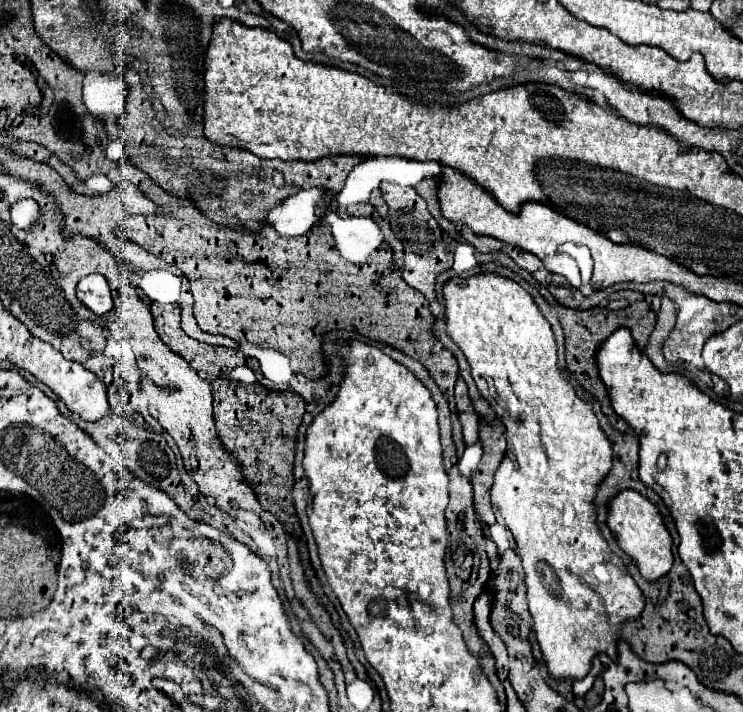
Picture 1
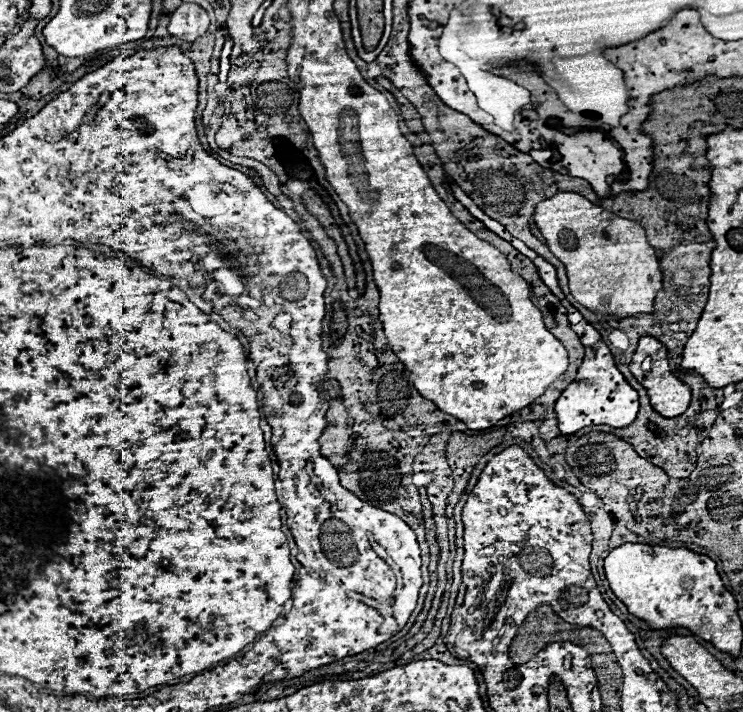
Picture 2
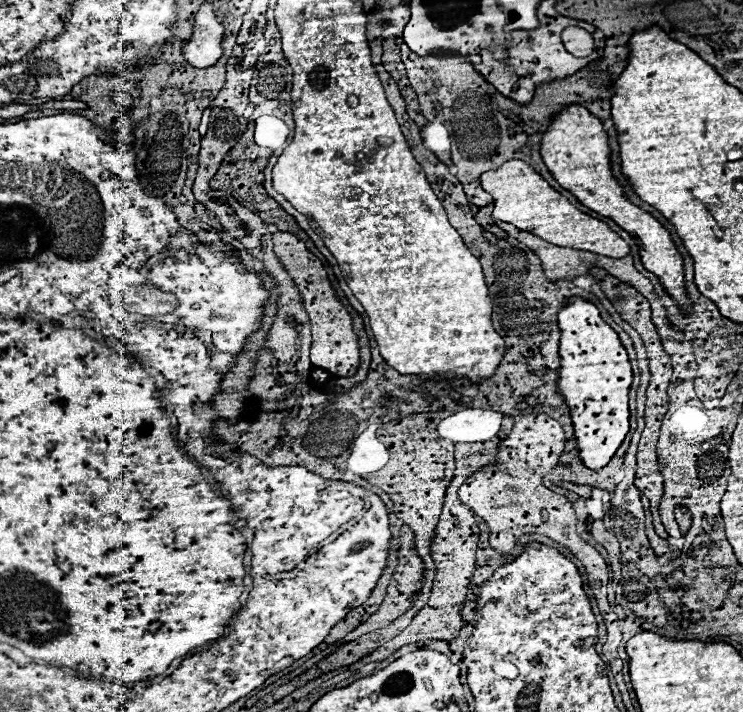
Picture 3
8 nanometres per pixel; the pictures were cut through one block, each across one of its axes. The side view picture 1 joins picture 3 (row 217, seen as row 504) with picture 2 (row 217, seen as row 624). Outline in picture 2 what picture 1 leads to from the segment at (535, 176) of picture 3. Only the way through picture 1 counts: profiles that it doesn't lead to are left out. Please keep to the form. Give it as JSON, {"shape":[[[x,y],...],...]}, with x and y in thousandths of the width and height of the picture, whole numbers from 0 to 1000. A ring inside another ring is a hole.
{"shape":[[[754,270],[738,281],[729,281],[721,289],[719,312],[727,320],[740,354],[759,368],[764,385],[767,413],[791,435],[802,441],[824,441],[832,447],[853,441],[878,441],[880,419],[891,407],[891,382],[880,348],[872,343],[864,317],[851,309],[840,309],[810,289],[797,287],[775,270]]]}

